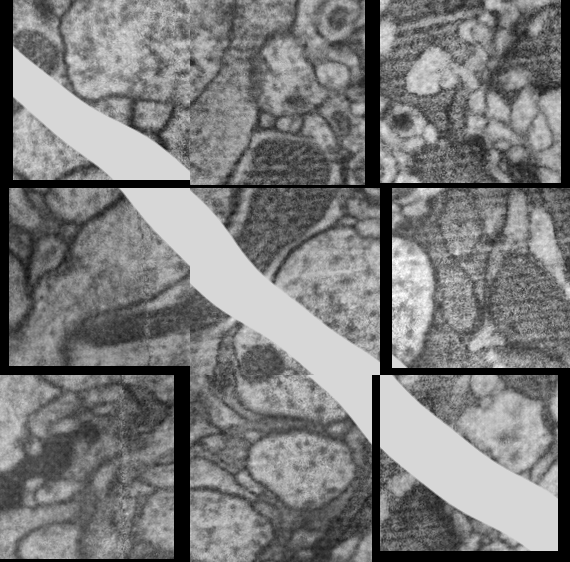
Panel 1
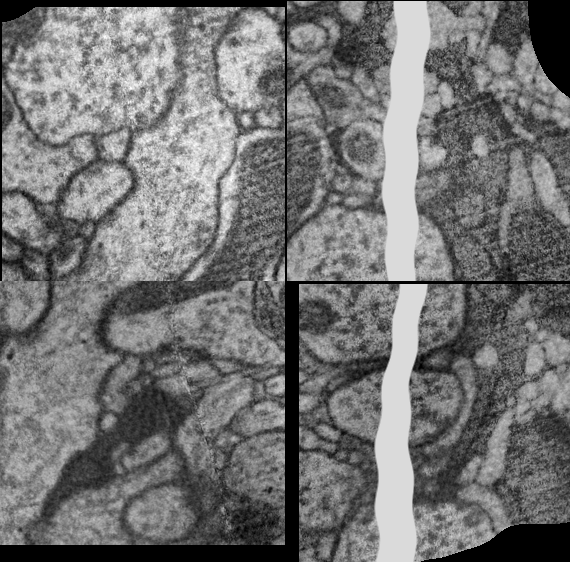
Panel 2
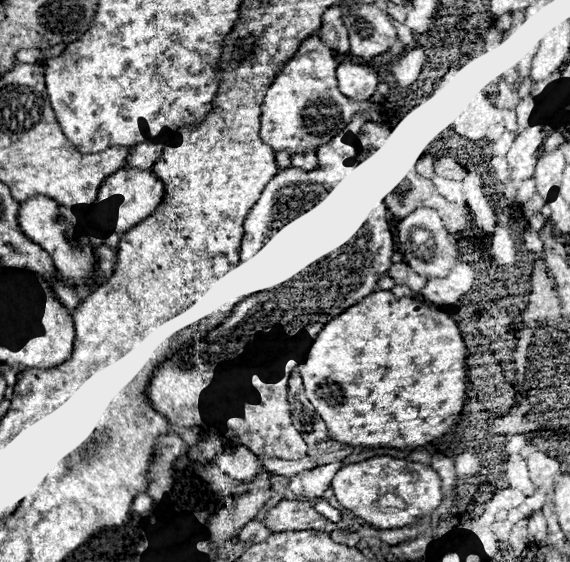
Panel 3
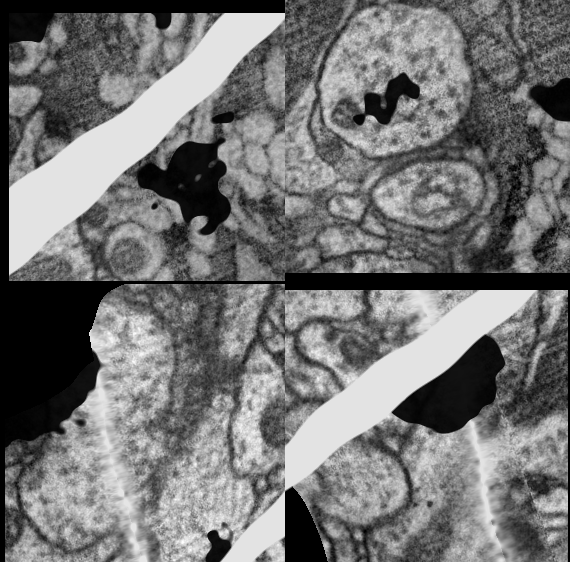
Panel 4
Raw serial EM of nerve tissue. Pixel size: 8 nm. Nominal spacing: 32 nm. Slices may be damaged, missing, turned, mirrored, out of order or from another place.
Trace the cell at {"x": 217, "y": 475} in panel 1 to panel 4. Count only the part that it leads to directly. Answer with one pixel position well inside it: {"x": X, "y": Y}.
{"x": 336, "y": 241}

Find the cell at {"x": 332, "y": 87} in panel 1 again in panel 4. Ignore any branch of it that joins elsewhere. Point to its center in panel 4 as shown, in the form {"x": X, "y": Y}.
{"x": 21, "y": 100}

